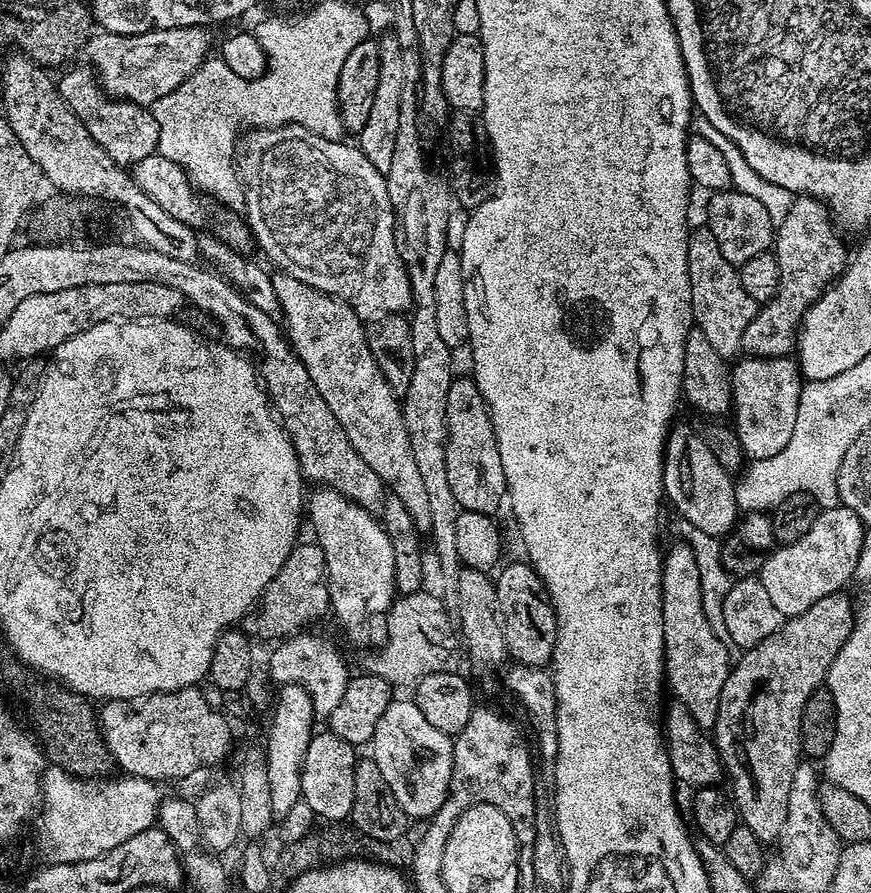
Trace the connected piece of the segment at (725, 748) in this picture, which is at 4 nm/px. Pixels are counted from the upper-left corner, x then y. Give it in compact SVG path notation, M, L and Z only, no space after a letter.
M843 591L830 594L826 598L818 598L818 602L814 602L814 606L810 606L810 610L802 610L802 614L787 617L777 627L774 634L770 634L762 642L758 642L758 646L747 649L743 653L744 656L740 661L733 663L728 670L728 677L722 686L722 694L718 702L718 714L716 715L716 726L714 729L714 739L716 741L716 749L720 751L720 762L724 766L727 779L732 779L732 788L730 787L730 795L736 805L738 820L745 828L749 828L754 832L754 838L758 838L760 843L768 846L770 842L779 841L782 834L782 826L786 826L786 814L790 806L790 782L794 782L794 770L802 763L802 749L800 746L800 719L802 718L802 710L806 706L806 698L810 698L810 694L814 694L816 688L821 687L827 681L828 671L834 662L834 658L838 658L838 650L842 650L842 646L846 646L846 638L850 638L852 633L852 621L854 619L853 601L848 601L844 597Z

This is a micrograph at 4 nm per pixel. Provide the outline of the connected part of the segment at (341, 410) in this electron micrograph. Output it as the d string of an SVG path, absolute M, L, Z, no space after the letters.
M280 270L271 275L274 292L279 300L279 311L284 312L282 327L287 335L289 344L296 352L296 356L306 366L310 374L310 382L326 398L326 406L338 418L346 438L350 438L350 444L358 454L362 454L362 460L378 478L382 478L385 489L391 495L402 498L402 506L414 518L414 526L421 534L430 533L430 501L426 495L426 486L422 483L422 474L418 470L418 462L414 462L414 450L410 446L410 434L402 426L402 404L398 399L398 392L392 389L389 377L378 366L370 346L366 342L365 321L360 318L355 310L334 296L328 296L317 288L310 287L288 273Z

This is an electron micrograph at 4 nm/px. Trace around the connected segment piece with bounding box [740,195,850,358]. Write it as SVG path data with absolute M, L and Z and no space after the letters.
M797 195L792 201L786 218L779 221L774 232L774 251L778 258L778 290L757 311L742 334L740 352L749 356L778 358L795 349L806 310L843 274L850 259L850 252L840 241L837 225L827 207L811 197Z

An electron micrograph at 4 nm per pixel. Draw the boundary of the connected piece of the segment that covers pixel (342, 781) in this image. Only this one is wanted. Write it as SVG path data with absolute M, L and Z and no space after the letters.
M330 730L317 731L312 737L301 768L301 797L312 808L313 817L347 821L354 806L354 770L358 759L357 749L346 738L338 738Z

